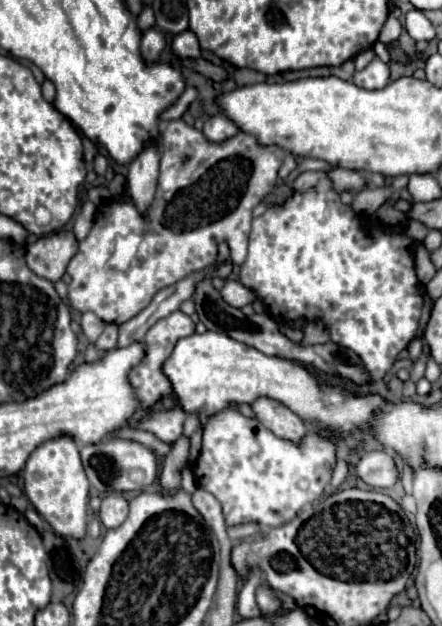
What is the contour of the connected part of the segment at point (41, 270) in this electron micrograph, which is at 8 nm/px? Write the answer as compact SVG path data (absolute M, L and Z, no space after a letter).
M60 231L48 237L40 237L36 243L28 245L26 263L36 275L48 281L58 281L62 279L68 261L76 251L78 251L78 241L74 233Z

